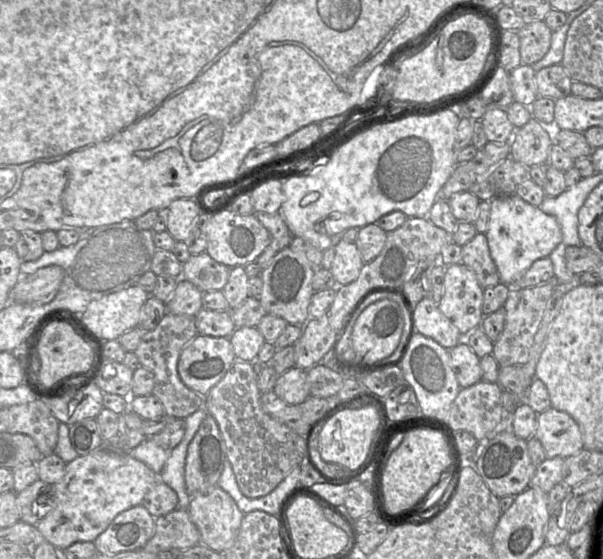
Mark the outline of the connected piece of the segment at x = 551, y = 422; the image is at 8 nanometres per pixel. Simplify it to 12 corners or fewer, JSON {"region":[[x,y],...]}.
{"region":[[553,407],[538,414],[533,436],[547,459],[584,449],[578,423]]}

